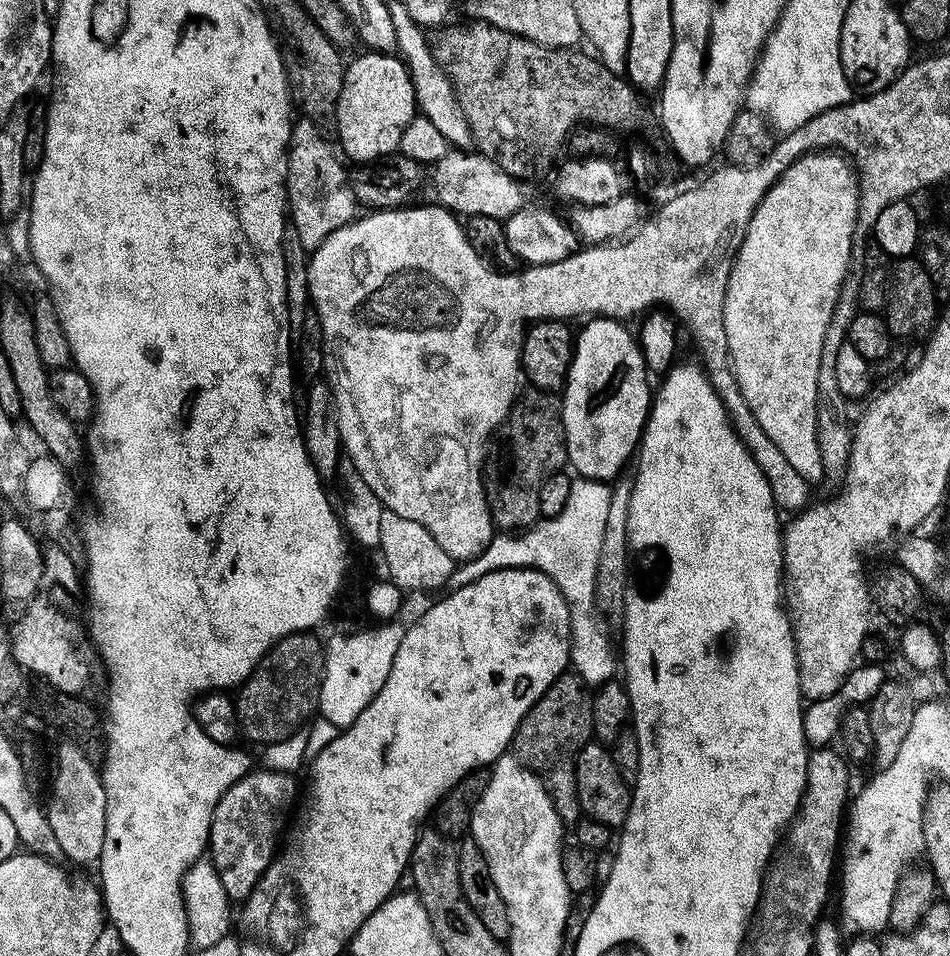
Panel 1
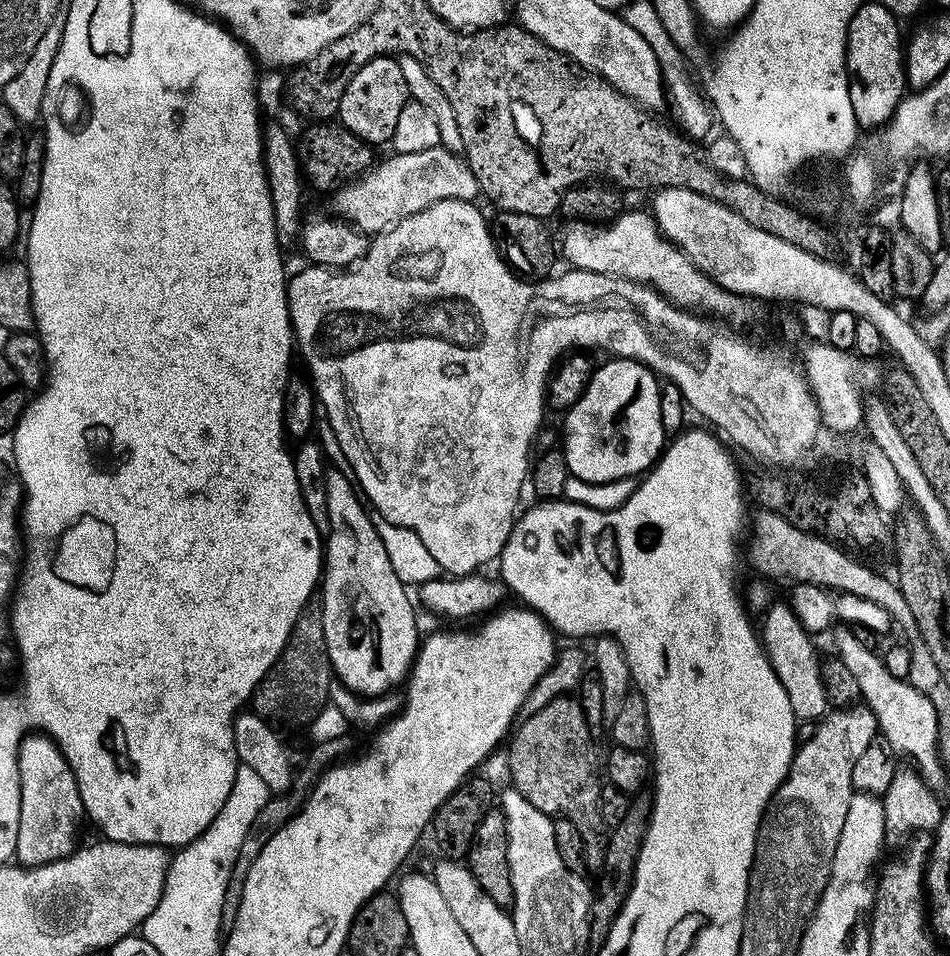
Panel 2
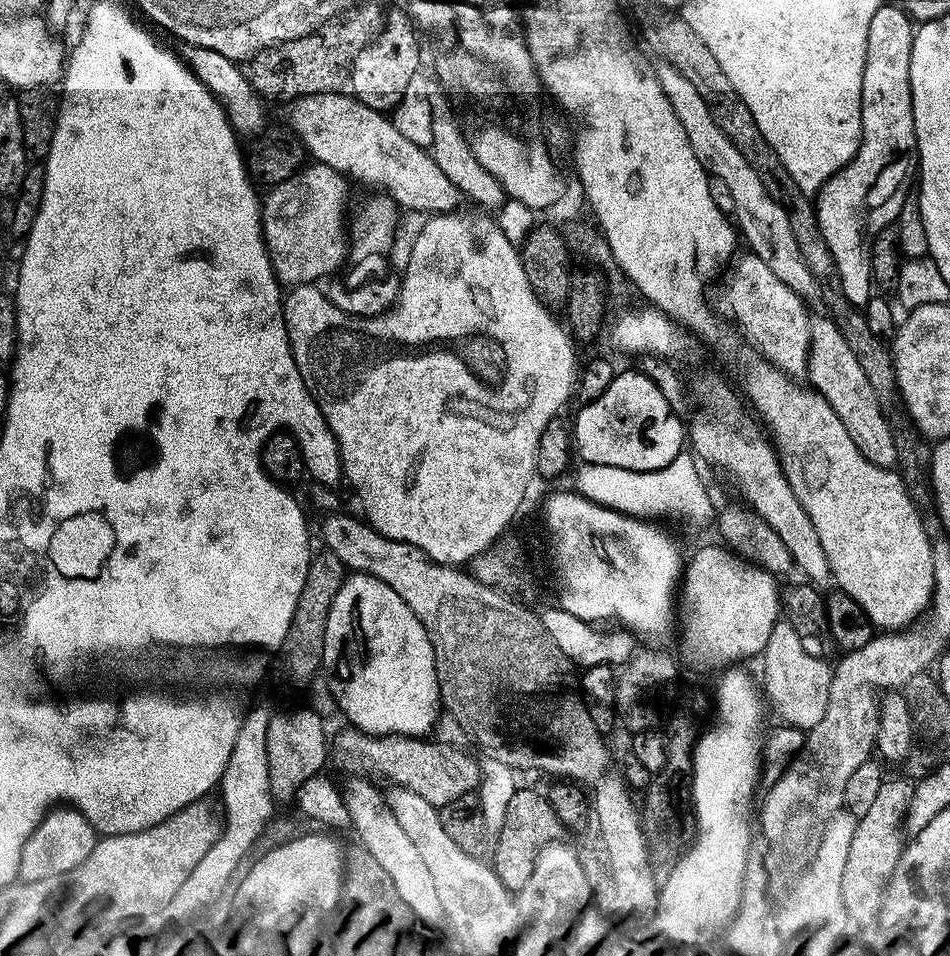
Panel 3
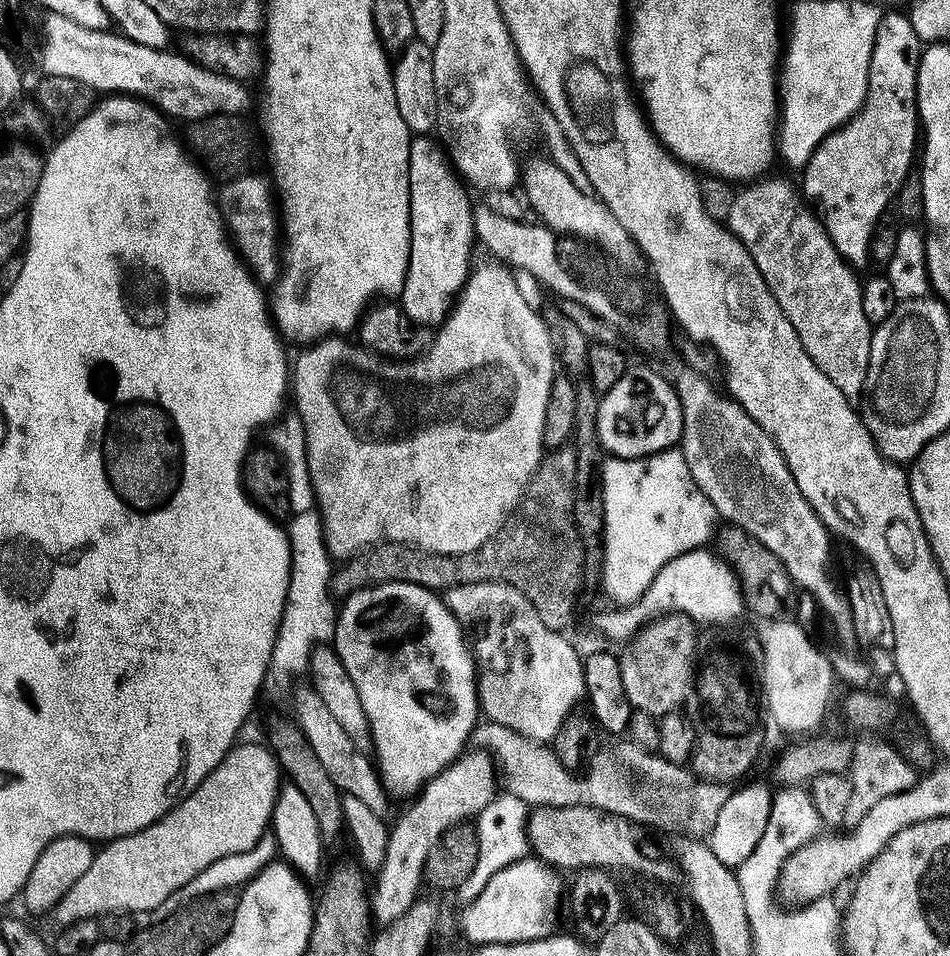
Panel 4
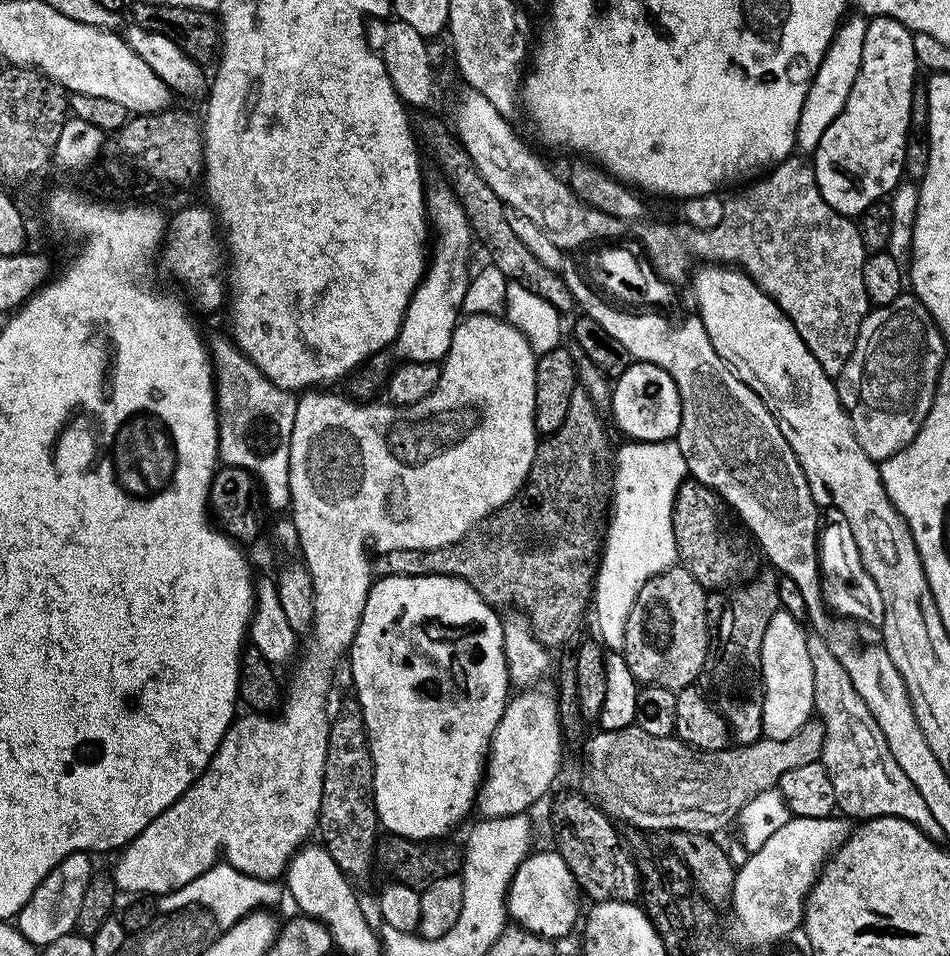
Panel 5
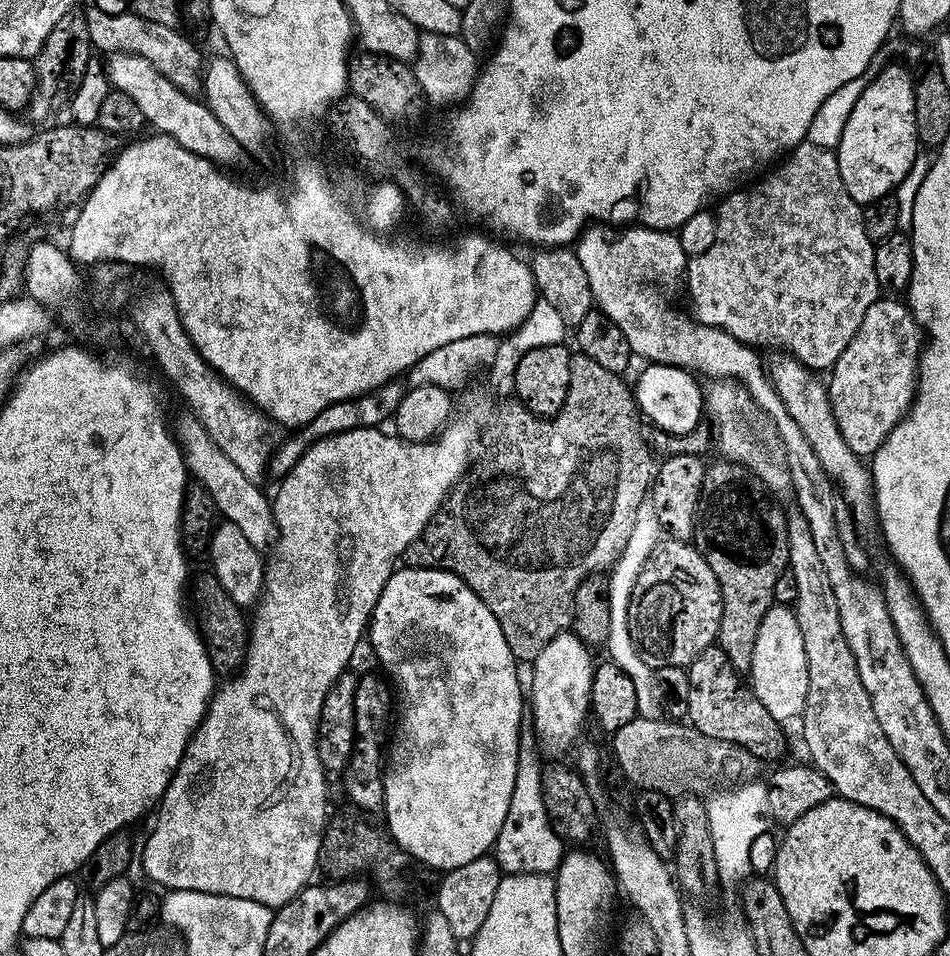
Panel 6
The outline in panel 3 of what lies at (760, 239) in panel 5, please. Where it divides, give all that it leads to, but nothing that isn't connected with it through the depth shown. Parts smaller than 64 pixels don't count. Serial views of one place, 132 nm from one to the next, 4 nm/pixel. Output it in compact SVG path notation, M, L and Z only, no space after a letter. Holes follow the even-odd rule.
M831 318L823 319L813 319L809 326L811 344L808 348L807 379L812 379L811 387L824 396L838 418L842 418L842 426L850 430L850 438L854 438L865 458L883 468L892 468L897 463L896 438L893 425L888 425L884 417L885 405L874 386L870 386L866 370L862 370L854 350L850 350L834 321Z

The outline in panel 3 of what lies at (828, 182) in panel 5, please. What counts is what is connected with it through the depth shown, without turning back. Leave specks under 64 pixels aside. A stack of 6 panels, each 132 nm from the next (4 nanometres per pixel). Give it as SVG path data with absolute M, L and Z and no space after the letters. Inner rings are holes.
M885 2L870 18L866 34L866 62L862 74L862 98L860 99L860 148L854 158L844 168L839 168L827 180L814 200L818 226L830 254L838 266L842 282L842 294L854 307L863 309L874 294L872 278L872 254L870 245L882 229L895 225L902 206L910 199L914 188L914 177L918 172L918 153L916 150L916 131L912 117L912 91L910 90L910 50L914 20L903 7Z

